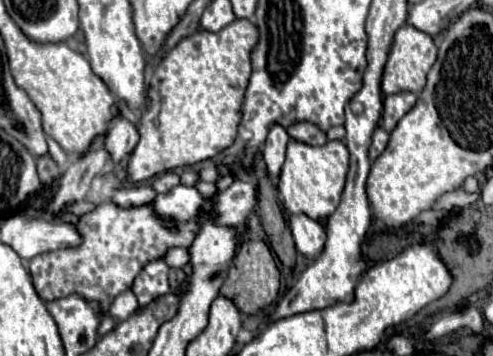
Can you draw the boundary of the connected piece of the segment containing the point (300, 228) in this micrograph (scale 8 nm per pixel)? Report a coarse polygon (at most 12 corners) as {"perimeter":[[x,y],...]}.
{"perimeter":[[292,215],[290,229],[298,253],[318,257],[326,229],[308,215]]}

